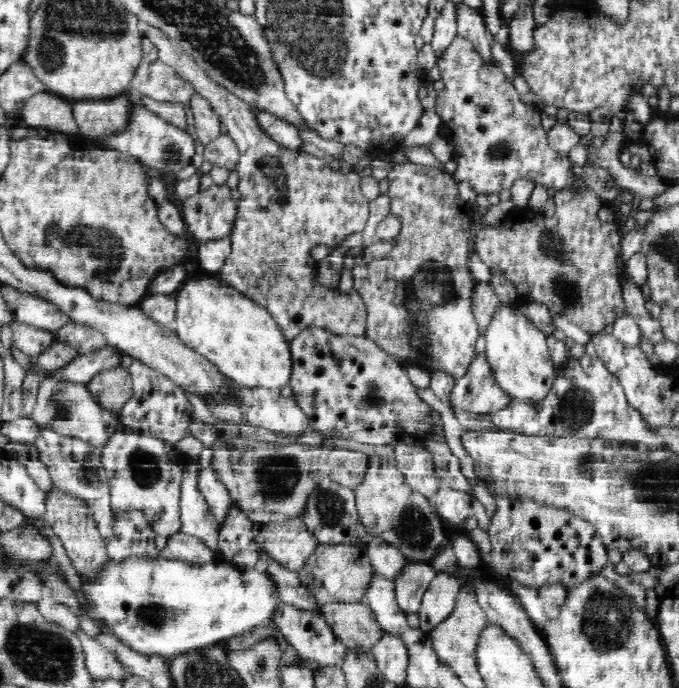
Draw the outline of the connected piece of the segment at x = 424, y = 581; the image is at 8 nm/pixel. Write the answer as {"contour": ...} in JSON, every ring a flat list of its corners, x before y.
{"contour":[[408,561,393,578,395,599,407,614,417,614,421,598,436,574,432,564]]}

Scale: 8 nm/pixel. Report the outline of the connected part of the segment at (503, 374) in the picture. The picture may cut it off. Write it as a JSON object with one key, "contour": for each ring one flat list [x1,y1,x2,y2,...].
{"contour":[[520,302,512,306,501,306,487,330,485,361,489,376,496,388,508,397,509,404,524,404,535,408,542,405,556,382,558,366,550,356,546,335,538,326,528,321,518,309]]}

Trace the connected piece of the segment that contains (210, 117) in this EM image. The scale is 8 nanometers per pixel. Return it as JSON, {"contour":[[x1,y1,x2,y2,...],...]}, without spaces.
{"contour":[[199,93,190,100,191,111,195,118,196,138,205,148,222,135,222,121,220,115,211,104]]}

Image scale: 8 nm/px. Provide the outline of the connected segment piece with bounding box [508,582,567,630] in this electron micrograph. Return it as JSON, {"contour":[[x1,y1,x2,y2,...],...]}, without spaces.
{"contour":[[517,582,510,583,508,591,518,599,528,618,538,627,538,630,540,626,548,624,560,614,567,595,567,591,560,585,534,588]]}

